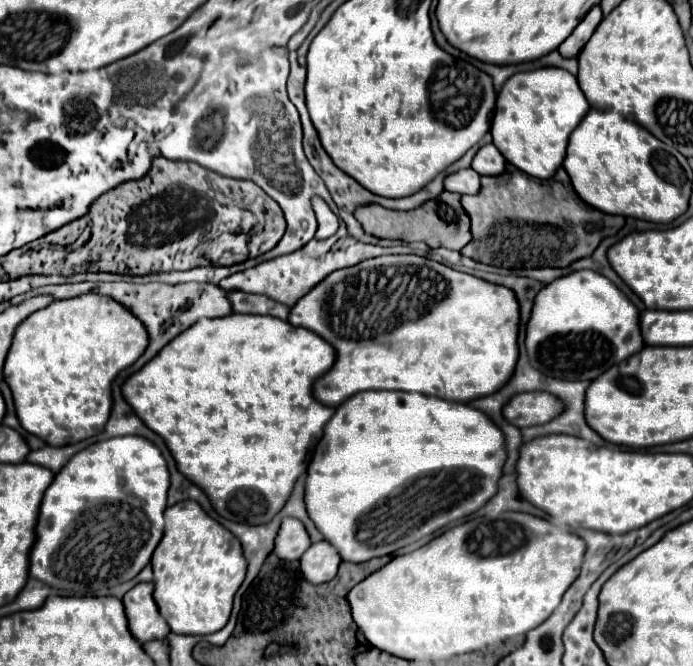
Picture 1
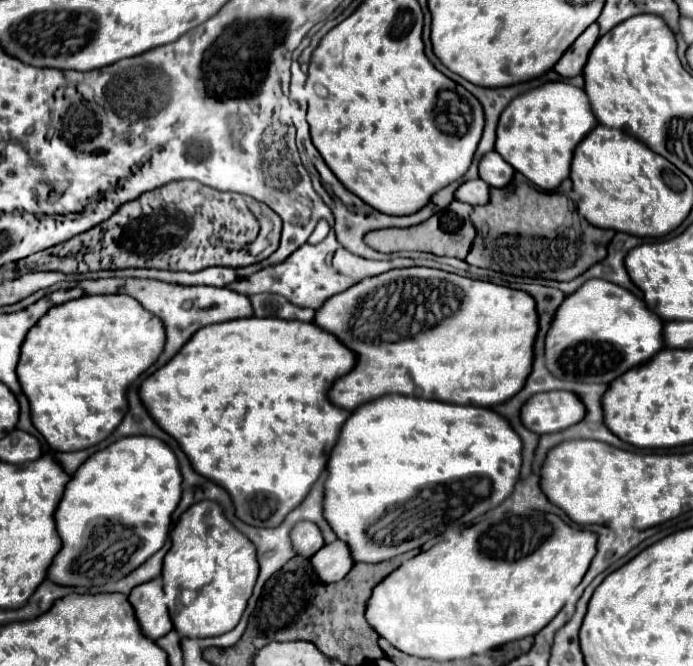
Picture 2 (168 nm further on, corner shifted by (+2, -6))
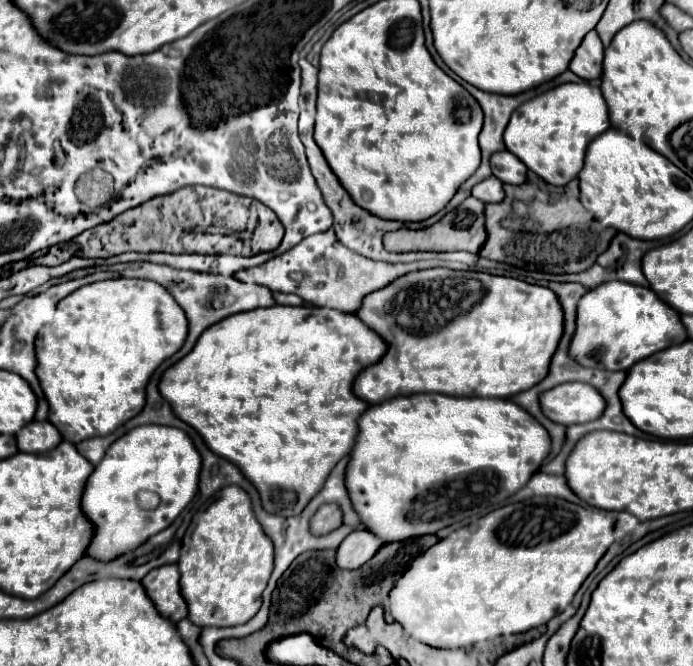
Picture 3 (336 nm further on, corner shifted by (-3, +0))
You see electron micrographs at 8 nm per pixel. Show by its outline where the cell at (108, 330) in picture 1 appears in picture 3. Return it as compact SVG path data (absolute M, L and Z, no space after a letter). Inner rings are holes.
M112 278L112 280L102 280L102 282L94 282L90 286L78 288L76 292L72 292L64 300L60 300L60 304L56 308L56 314L54 314L54 320L50 324L46 324L42 328L42 332L40 332L40 336L36 338L36 358L38 358L36 374L40 378L42 390L46 394L46 400L50 404L50 422L62 432L64 440L68 440L72 444L78 444L78 442L82 442L86 438L92 438L92 436L112 434L118 426L122 426L124 422L128 422L130 418L134 418L136 414L140 414L140 410L146 404L146 386L148 386L154 370L166 358L170 358L172 354L176 354L182 348L186 336L188 336L188 320L186 320L186 314L182 312L182 308L178 306L178 302L166 292L166 288L160 286L160 284L156 284L156 282L140 280L140 278Z

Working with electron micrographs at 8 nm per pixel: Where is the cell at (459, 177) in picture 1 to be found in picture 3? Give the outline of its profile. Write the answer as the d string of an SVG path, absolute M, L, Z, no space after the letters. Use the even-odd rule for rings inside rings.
M490 176L486 180L482 180L478 186L472 188L472 196L482 200L482 202L500 202L504 198L504 190L502 190L502 182L496 176Z

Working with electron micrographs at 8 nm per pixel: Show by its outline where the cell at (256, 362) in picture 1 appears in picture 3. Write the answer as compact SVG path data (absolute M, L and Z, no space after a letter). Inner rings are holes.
M276 304L270 308L256 308L250 312L232 314L220 320L218 324L210 326L206 332L202 332L192 352L186 354L180 362L176 362L172 368L164 372L160 380L160 394L172 404L172 410L176 412L178 418L182 418L186 424L190 424L202 434L202 438L206 440L212 452L228 458L244 472L244 476L258 488L262 506L266 512L298 516L306 508L306 504L312 500L312 496L322 490L328 474L338 464L338 460L352 452L352 446L358 436L358 418L370 408L370 404L354 396L352 384L354 384L354 378L364 368L368 368L370 364L376 364L384 354L386 354L386 342L372 328L366 328L366 324L362 324L362 320L358 320L356 314L338 312L334 308L330 310L330 308L316 308L316 306L278 306Z

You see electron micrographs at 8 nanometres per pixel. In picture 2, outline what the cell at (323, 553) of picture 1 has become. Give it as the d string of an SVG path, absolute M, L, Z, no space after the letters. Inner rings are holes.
M335 540L333 544L325 544L317 554L311 556L311 566L321 582L331 584L347 576L347 572L353 566L353 560L347 544L341 540Z

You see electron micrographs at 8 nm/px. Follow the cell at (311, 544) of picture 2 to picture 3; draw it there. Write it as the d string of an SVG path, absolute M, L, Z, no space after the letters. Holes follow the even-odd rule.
M322 504L310 520L310 530L314 530L316 536L328 534L338 526L342 526L342 510L338 504Z

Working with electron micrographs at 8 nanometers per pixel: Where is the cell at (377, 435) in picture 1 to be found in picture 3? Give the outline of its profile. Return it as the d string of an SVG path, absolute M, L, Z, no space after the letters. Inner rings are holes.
M412 394L412 396L398 396L392 400L386 400L382 404L370 406L364 416L360 418L360 434L352 450L352 458L348 464L346 472L346 486L352 498L352 504L356 512L360 514L360 520L366 524L368 530L378 534L386 544L396 542L396 540L406 540L412 536L424 536L424 534L436 534L440 528L446 528L456 522L464 522L472 516L484 516L498 506L504 504L508 496L518 492L530 478L532 474L540 468L542 460L550 454L550 434L546 428L530 416L522 406L514 404L512 400L502 400L502 398L454 398L446 394Z

